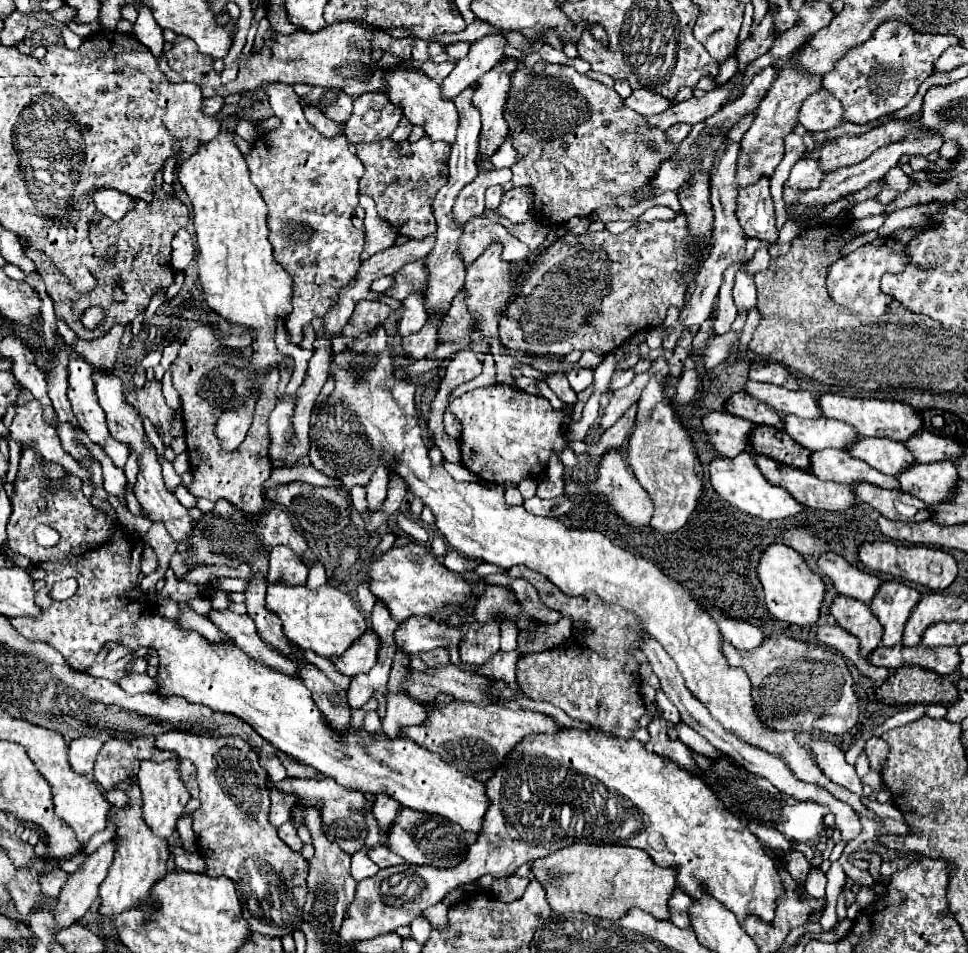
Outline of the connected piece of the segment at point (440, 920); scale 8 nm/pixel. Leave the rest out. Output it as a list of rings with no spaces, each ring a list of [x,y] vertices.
[[[434,904],[432,908],[426,908],[422,912],[422,916],[426,916],[432,924],[432,928],[436,930],[444,930],[448,926],[448,908],[444,908],[444,904]]]

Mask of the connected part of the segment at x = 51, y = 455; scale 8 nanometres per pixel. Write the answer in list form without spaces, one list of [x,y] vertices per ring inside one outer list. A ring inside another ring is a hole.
[[[30,400],[30,402],[18,406],[14,422],[8,430],[16,442],[34,444],[46,460],[56,462],[66,472],[72,472],[78,476],[83,482],[83,494],[88,499],[94,497],[94,489],[90,484],[90,471],[82,468],[80,464],[76,464],[76,460],[72,460],[72,456],[68,452],[64,452],[60,438],[56,436],[56,430],[48,422],[44,422],[44,418],[40,416],[38,400]]]

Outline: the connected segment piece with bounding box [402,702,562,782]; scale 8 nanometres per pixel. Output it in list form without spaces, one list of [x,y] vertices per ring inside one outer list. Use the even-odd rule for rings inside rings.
[[[432,702],[432,712],[428,714],[426,722],[422,726],[410,726],[404,728],[402,734],[420,744],[422,748],[428,748],[432,752],[438,752],[448,760],[448,764],[460,768],[464,774],[474,776],[480,782],[486,782],[494,776],[494,772],[500,768],[502,760],[512,752],[520,740],[524,740],[530,734],[554,734],[562,730],[562,724],[558,724],[552,716],[532,710],[512,710],[502,704],[490,704],[490,706],[474,706],[464,702]]]

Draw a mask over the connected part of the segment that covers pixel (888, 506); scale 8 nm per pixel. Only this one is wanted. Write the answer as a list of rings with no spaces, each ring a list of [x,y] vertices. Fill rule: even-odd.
[[[856,482],[852,484],[852,490],[856,492],[856,496],[866,502],[868,506],[872,506],[874,510],[878,510],[882,516],[890,518],[890,520],[900,520],[900,522],[922,522],[922,520],[928,520],[930,518],[930,512],[928,512],[928,506],[914,498],[912,494],[904,492],[904,490],[888,490],[888,488],[880,488],[880,486],[874,486],[874,484],[868,484],[868,482]],[[896,504],[908,504],[908,506],[914,506],[916,508],[916,514],[912,518],[904,516],[898,512]]]

